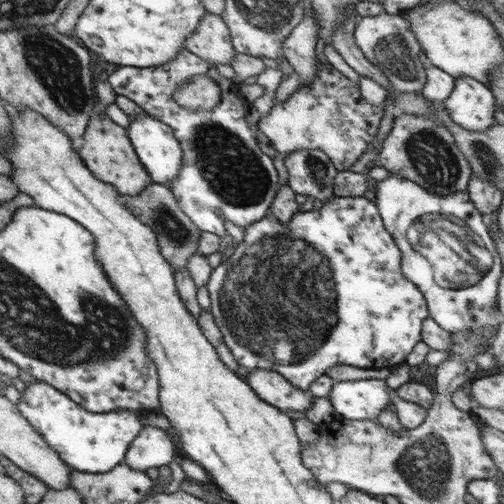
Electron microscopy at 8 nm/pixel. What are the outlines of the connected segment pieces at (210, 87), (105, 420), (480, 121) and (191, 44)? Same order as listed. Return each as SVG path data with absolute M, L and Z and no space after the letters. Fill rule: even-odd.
M201 76L177 89L174 99L184 110L212 111L220 102L220 88L208 76Z
M34 380L26 384L17 406L30 425L46 440L61 459L76 471L109 473L125 461L129 447L145 428L138 415L130 410L96 414L62 394L50 383Z
M461 77L455 80L454 89L444 104L450 118L464 130L486 130L495 122L494 101L489 87Z
M208 13L194 36L189 36L189 38L190 40L185 42L185 48L214 65L230 65L237 54L223 18L214 14Z

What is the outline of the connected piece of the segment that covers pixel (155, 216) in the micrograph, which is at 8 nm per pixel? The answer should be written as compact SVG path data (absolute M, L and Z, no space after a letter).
M150 182L144 192L134 196L125 195L122 201L134 212L140 222L150 226L155 232L161 253L172 264L174 273L176 274L178 270L187 270L190 258L200 254L198 244L203 231L197 228L189 215L181 209L172 187Z

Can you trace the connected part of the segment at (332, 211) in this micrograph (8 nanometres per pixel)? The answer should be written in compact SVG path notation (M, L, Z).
M335 195L326 204L322 204L320 209L308 205L300 212L296 212L290 218L288 225L281 224L278 218L269 212L261 221L246 228L243 241L234 244L234 253L212 270L206 286L211 299L210 310L216 326L220 329L224 342L234 358L240 361L241 370L245 372L271 369L287 378L294 387L304 391L308 391L316 378L326 375L326 370L334 366L348 365L363 369L383 369L401 365L412 352L414 345L421 340L422 324L430 314L422 292L402 273L402 251L394 242L394 237L384 227L376 203L362 196L356 198Z

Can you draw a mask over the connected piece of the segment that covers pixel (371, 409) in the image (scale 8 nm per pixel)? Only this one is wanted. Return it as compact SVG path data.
M385 379L350 380L334 382L328 394L338 417L352 420L376 421L382 410L392 402Z

